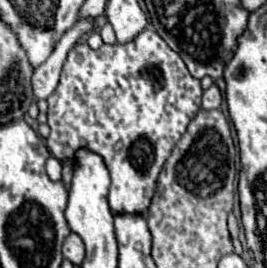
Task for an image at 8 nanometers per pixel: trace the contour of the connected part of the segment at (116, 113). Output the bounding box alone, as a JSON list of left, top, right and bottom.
[45,30,201,214]

